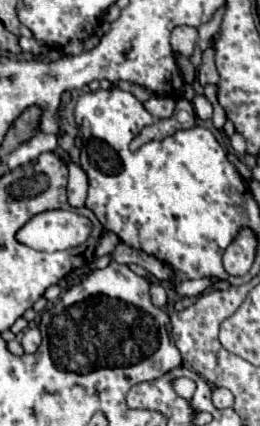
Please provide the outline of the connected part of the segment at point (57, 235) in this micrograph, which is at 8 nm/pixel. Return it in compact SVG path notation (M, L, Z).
M46 210L30 218L18 232L16 240L28 248L56 252L76 248L90 236L92 222L72 210Z

